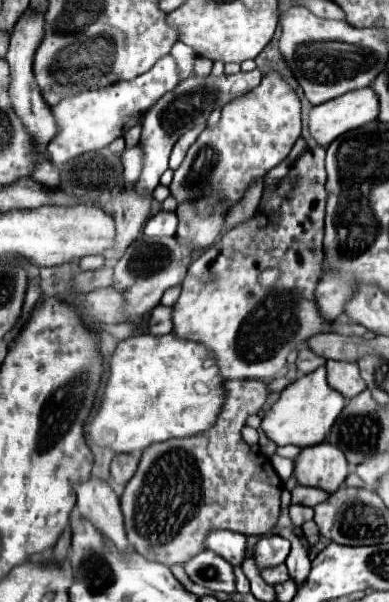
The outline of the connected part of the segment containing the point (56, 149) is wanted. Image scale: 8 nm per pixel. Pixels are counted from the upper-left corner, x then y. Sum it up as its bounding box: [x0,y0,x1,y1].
[48,56,180,166]

